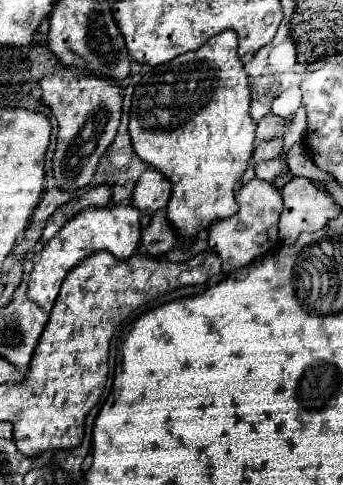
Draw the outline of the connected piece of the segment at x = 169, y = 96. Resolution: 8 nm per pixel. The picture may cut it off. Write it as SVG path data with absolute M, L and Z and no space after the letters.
M224 30L202 48L156 66L150 74L142 74L136 84L128 126L132 148L146 164L170 178L172 198L166 208L168 220L186 240L194 238L198 228L208 228L210 222L232 216L238 208L234 188L254 152L256 124L250 116L250 100L250 78L246 78L242 58L238 56L238 34L234 30Z

